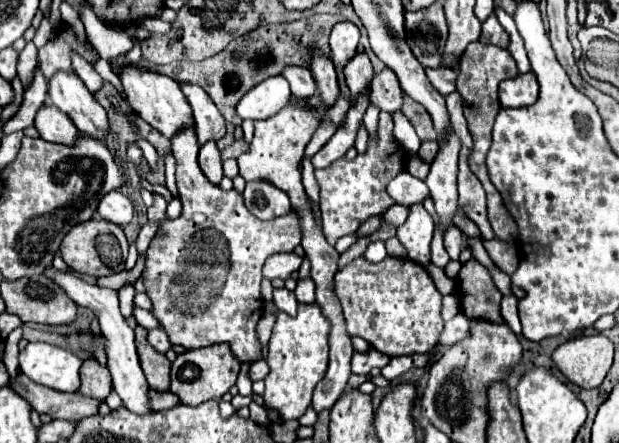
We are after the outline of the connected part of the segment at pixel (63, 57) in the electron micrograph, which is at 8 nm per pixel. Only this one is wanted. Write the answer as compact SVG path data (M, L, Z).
M62 24L56 28L56 38L50 40L44 48L38 50L38 66L46 78L46 82L58 72L58 70L72 70L70 66L70 50L78 52L86 62L94 64L100 56L86 38L80 42L76 38L76 32L70 24Z

